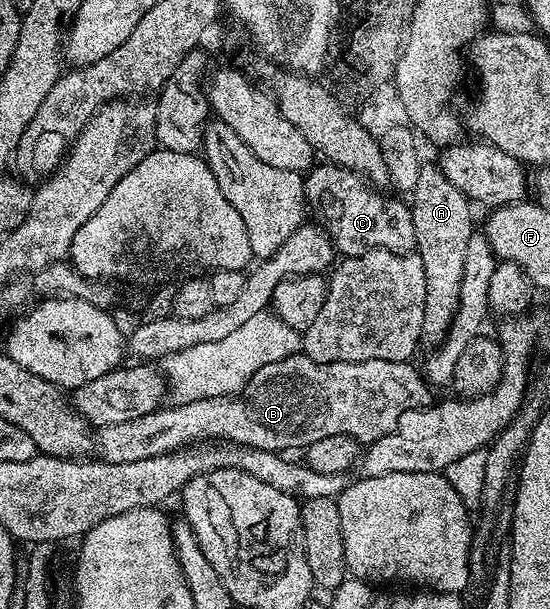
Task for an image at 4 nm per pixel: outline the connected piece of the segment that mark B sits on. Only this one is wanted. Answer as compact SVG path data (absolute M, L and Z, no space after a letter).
M299 353L292 357L284 357L284 361L272 361L272 365L264 365L264 369L257 371L257 373L246 382L245 387L236 395L225 395L224 397L204 398L200 401L178 403L170 408L168 408L169 406L161 407L133 421L124 421L120 422L119 425L110 425L101 428L96 435L96 451L103 462L124 464L171 454L173 451L177 451L180 448L195 444L192 442L196 439L206 439L202 441L229 441L231 444L242 447L255 447L256 449L276 451L279 453L290 453L293 447L304 449L308 445L312 445L312 441L321 441L323 437L336 437L337 435L352 437L359 445L369 445L376 442L380 437L395 434L395 432L399 430L398 422L405 417L406 411L418 411L421 407L426 407L433 401L433 393L435 394L435 392L432 390L431 384L426 382L425 374L423 374L419 368L417 371L417 369L413 367L414 365L415 364L410 361L401 363L400 361L380 361L379 359L373 359L372 361L352 361L351 363L321 363L320 361L312 361L312 357L308 357L305 353Z

